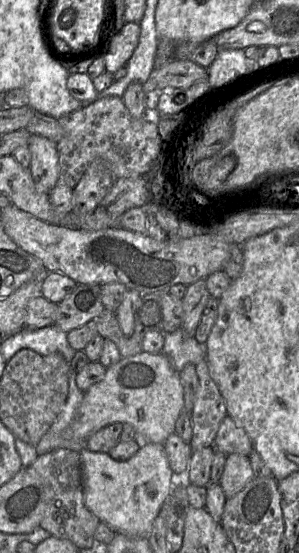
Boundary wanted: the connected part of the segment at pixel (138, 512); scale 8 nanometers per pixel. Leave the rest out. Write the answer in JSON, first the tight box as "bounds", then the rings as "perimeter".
{"bounds":[80,443,176,537],"perimeter":[[[141,443],[139,450],[126,461],[113,460],[108,453],[91,452],[86,448],[80,451],[83,478],[84,504],[100,522],[108,525],[114,532],[129,537],[147,537],[153,520],[162,504],[176,484],[164,449],[164,443]]]}

